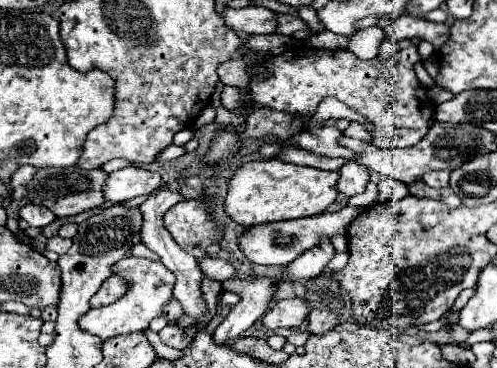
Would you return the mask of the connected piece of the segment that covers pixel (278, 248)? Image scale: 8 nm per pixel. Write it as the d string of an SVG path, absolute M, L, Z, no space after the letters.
M345 206L339 212L325 212L317 214L311 218L295 218L295 220L285 220L285 222L271 222L271 224L259 224L249 228L241 238L239 246L245 252L245 256L255 262L255 264L277 264L277 266L287 266L293 262L297 256L301 256L305 250L317 246L323 238L331 240L333 236L347 236L349 222L361 214L359 206Z

